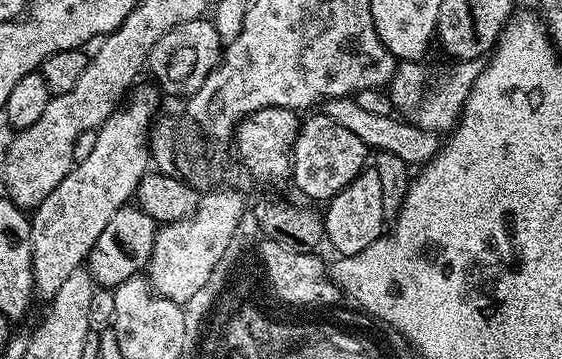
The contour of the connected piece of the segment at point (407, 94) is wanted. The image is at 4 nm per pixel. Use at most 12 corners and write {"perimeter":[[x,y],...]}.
{"perimeter":[[482,60],[453,65],[431,92],[418,62],[395,67],[397,115],[449,130],[462,115]]}

